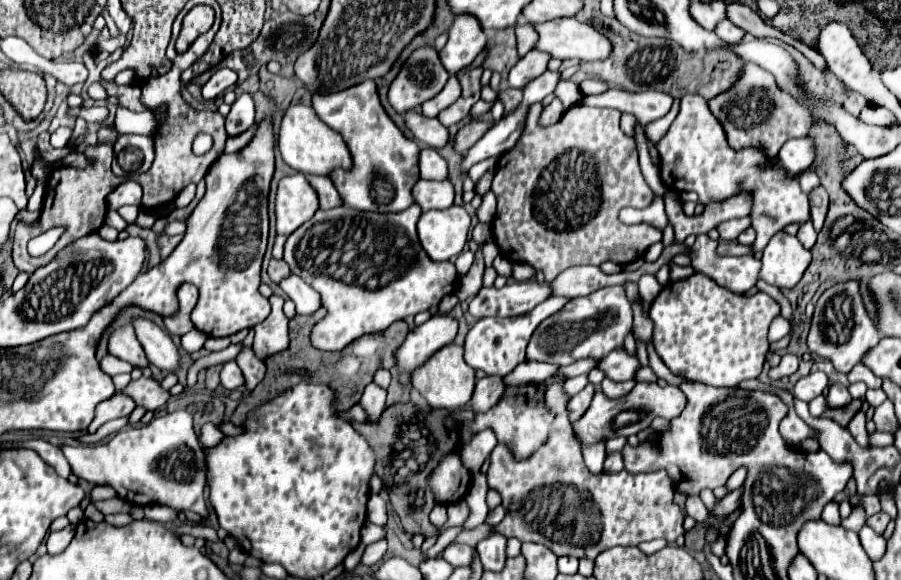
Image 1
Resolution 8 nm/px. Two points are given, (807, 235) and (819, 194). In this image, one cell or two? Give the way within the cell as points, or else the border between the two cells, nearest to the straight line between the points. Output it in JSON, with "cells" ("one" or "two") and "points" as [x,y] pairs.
{"cells":"two","points":[[810,220],[813,222],[814,230],[816,230],[817,233]]}

